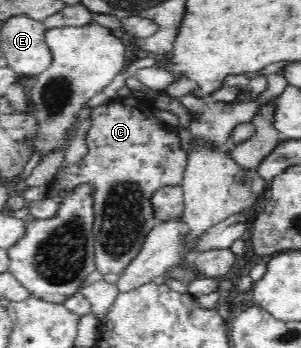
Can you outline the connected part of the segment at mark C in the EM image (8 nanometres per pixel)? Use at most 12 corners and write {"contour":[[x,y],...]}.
{"contour":[[118,96],[93,106],[81,162],[46,197],[92,186],[95,269],[119,274],[180,184],[173,126]]}

